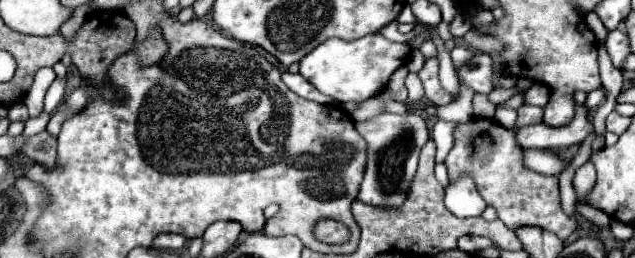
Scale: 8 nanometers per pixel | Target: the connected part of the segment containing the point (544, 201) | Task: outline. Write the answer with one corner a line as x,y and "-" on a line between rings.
521,105
517,109
519,117
515,127
467,127
467,123
455,127
455,145
445,159
449,181
455,183
459,177
469,175
475,181
477,191
485,199
487,205
495,207
499,219
511,229
519,227
539,227
555,233
561,241
565,241
577,227
577,217
567,215
561,209
559,197
559,175
537,175
523,165
521,151
525,151
517,141
517,131
527,125
541,123
543,109
535,105

